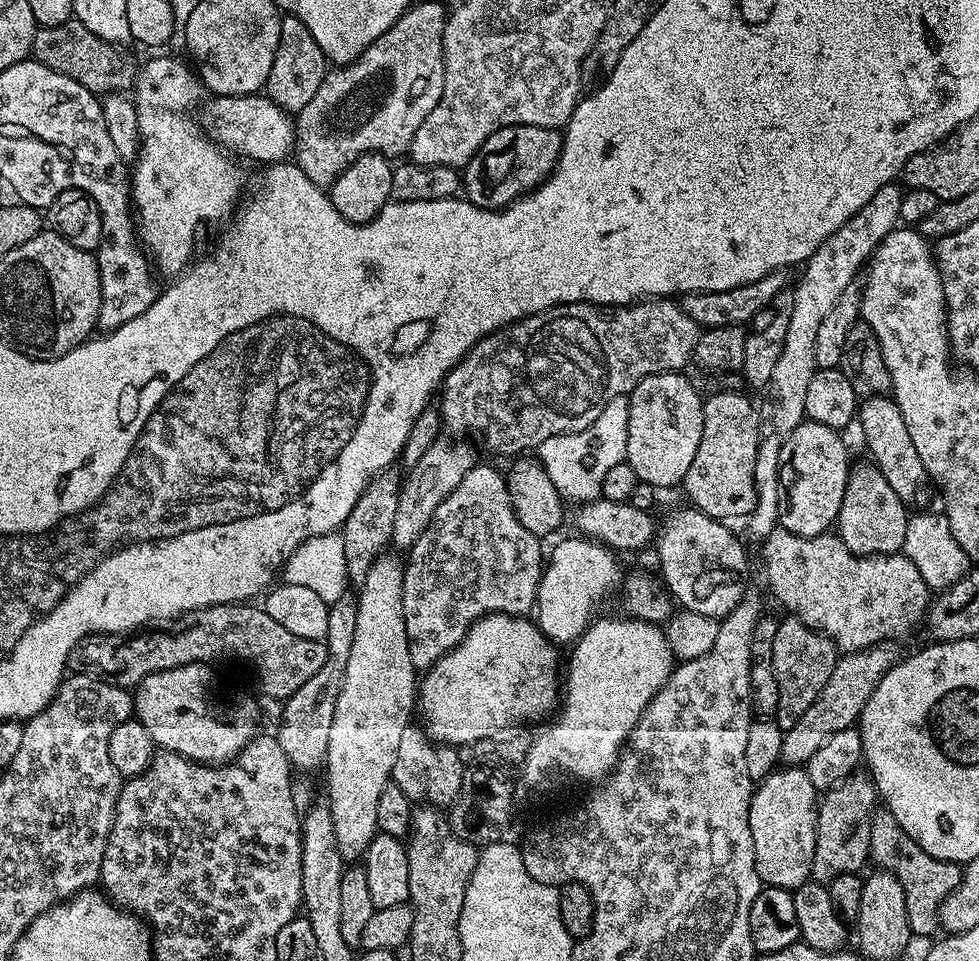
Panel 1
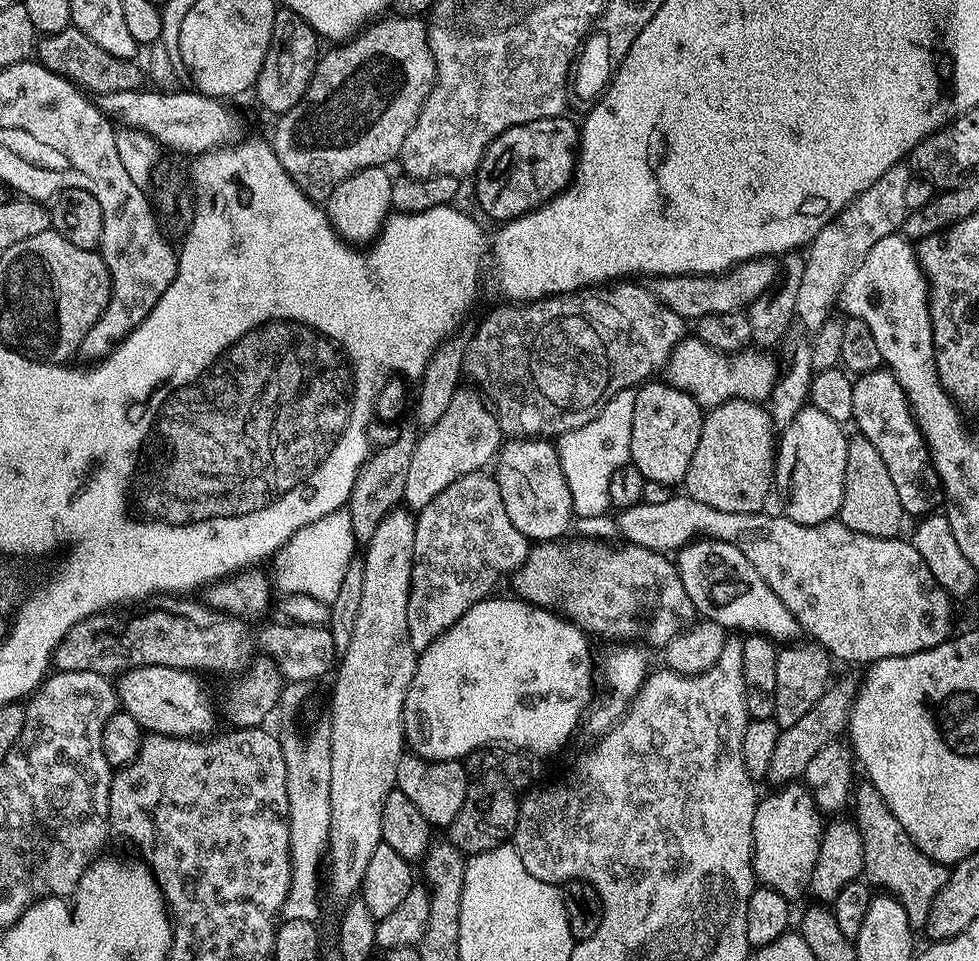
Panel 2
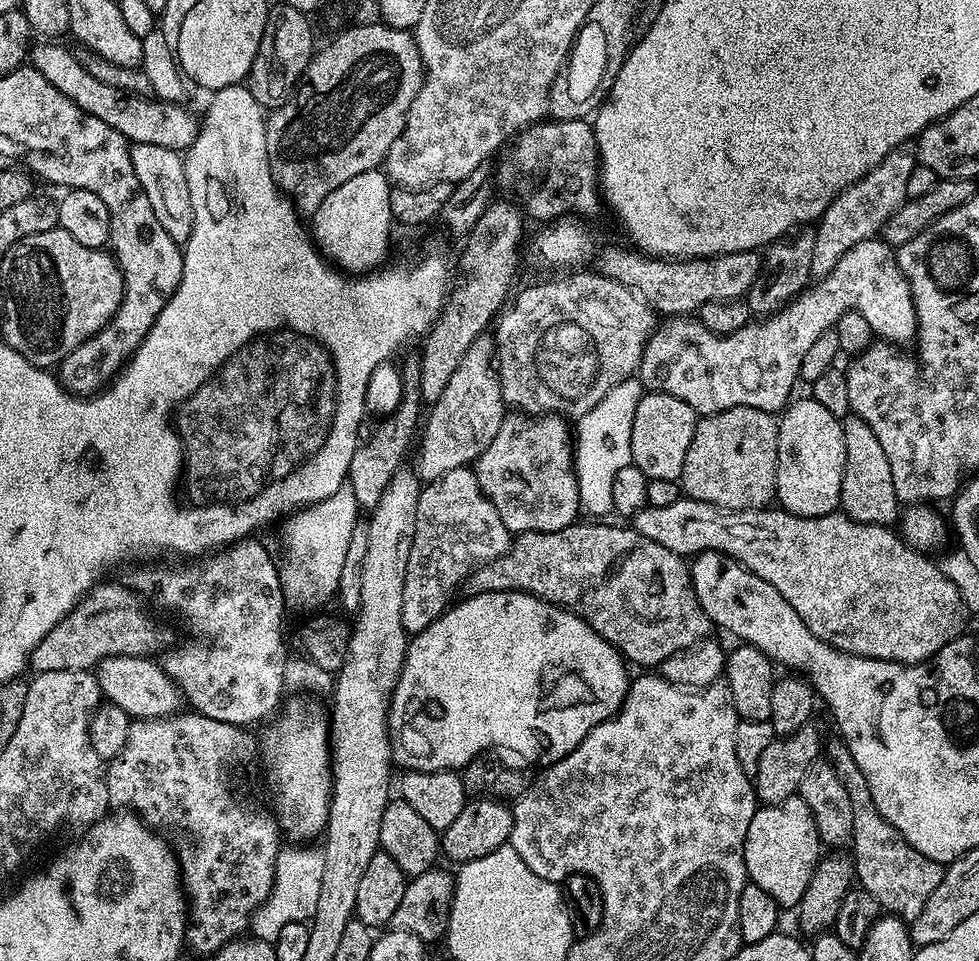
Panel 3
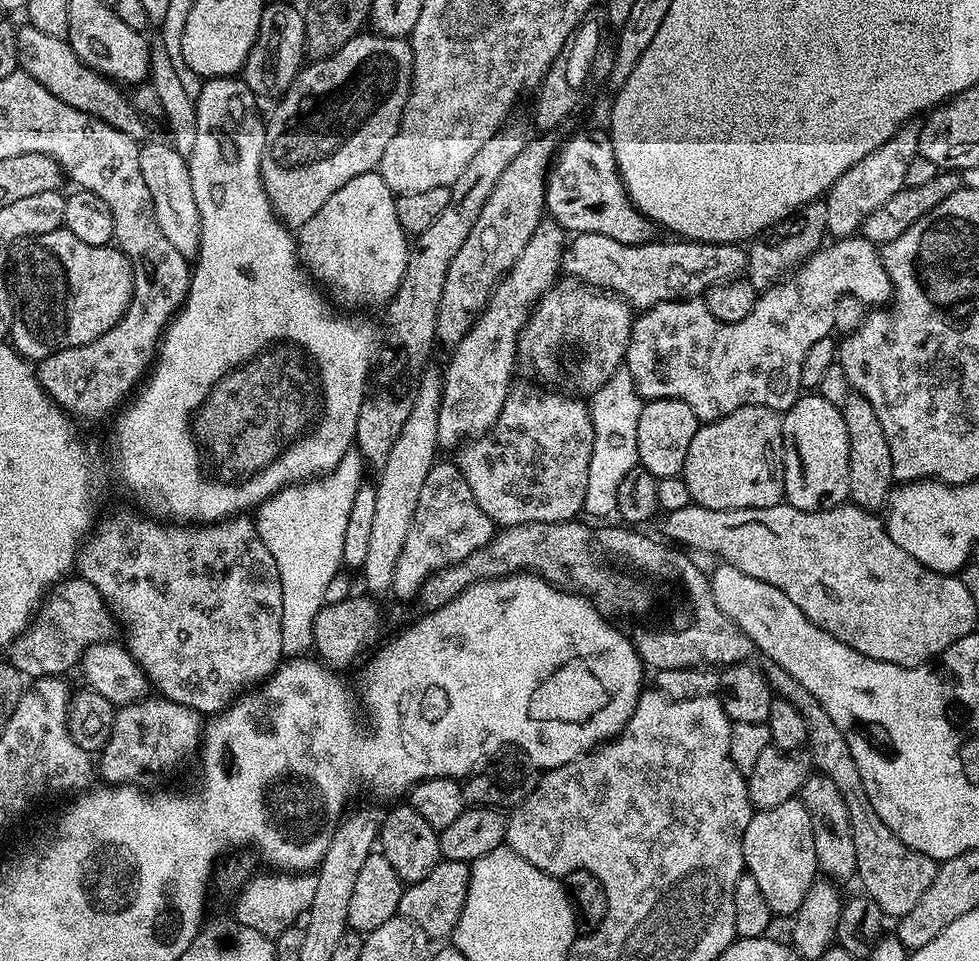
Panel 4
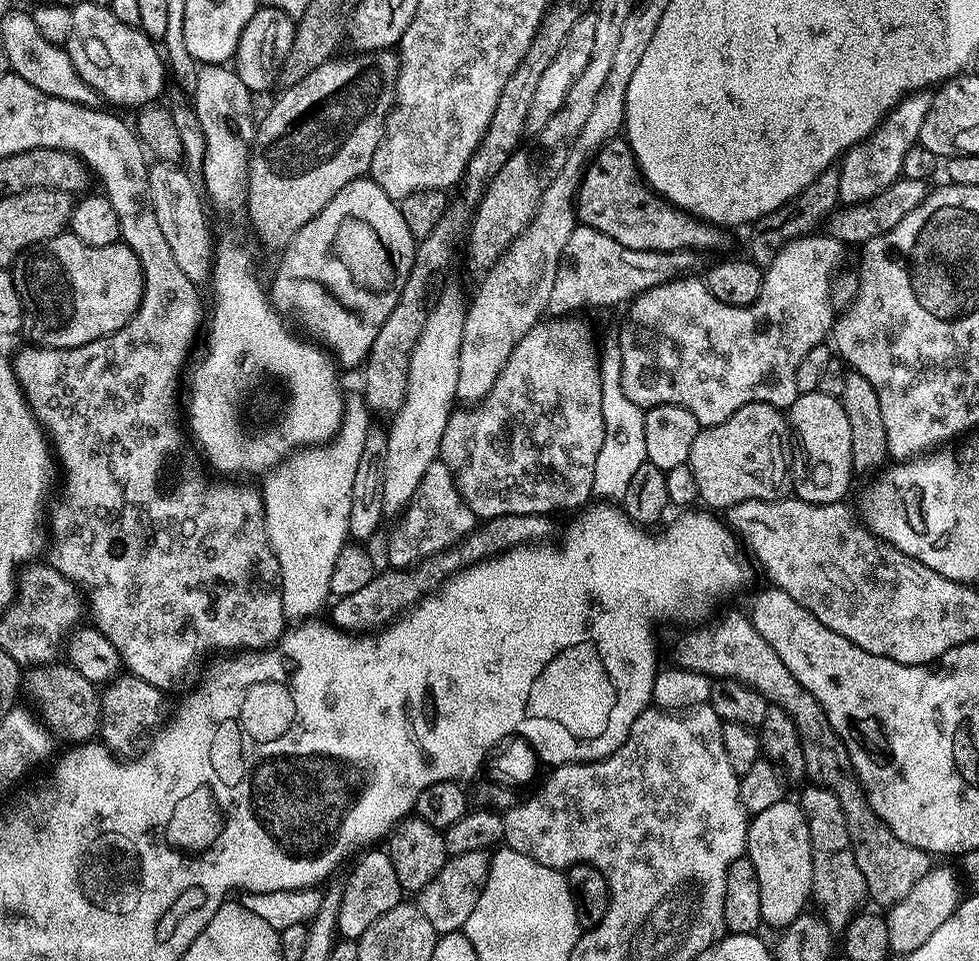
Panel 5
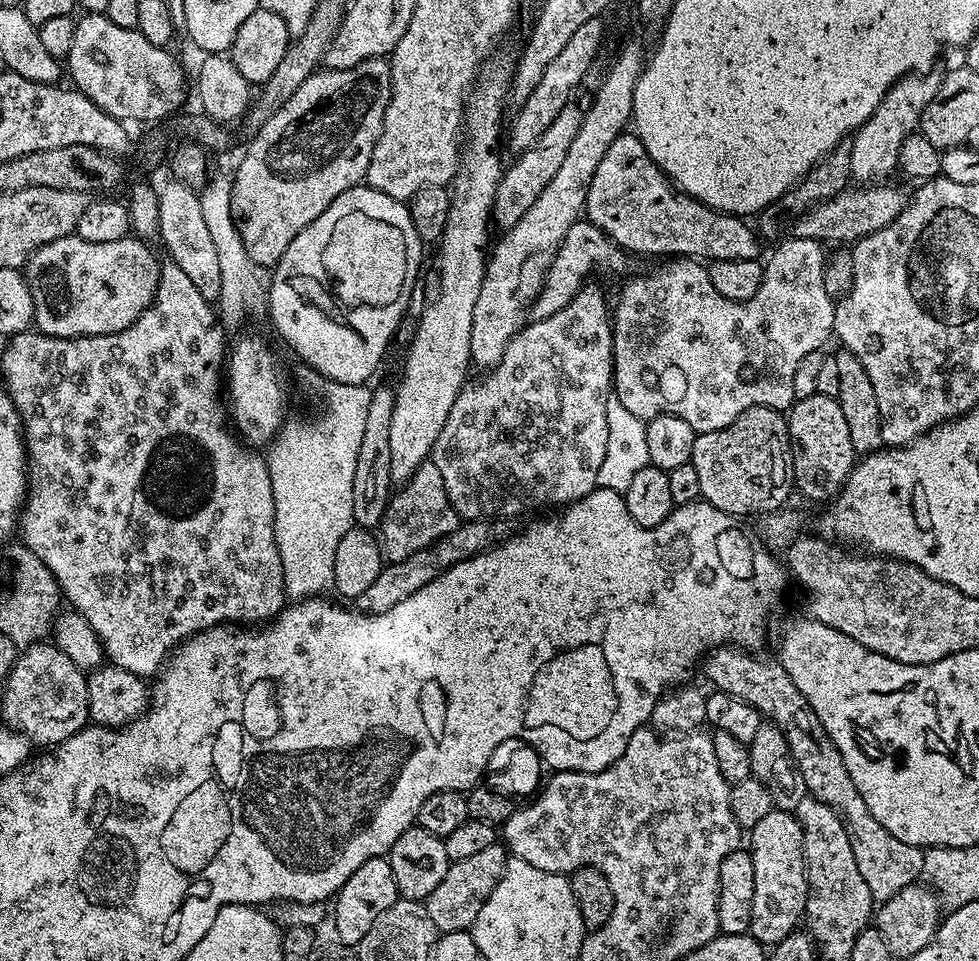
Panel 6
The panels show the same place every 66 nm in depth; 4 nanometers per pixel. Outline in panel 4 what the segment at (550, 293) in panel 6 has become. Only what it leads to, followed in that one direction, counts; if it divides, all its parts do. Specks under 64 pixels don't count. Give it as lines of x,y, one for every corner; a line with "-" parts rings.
575,233
567,241
562,261
565,277
580,280
628,301
633,309
652,308
671,300
703,297
710,286
743,277
748,271
748,250
743,243
707,244
668,238
665,244
614,242
606,234

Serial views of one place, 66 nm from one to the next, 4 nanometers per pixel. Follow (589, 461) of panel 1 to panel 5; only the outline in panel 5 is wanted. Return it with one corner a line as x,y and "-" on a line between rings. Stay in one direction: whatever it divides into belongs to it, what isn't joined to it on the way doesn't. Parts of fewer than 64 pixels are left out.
612,338
598,348
600,358
600,385
602,386
602,450
598,450
598,462
594,462
594,486
592,495
600,502
620,502
626,494
626,485
638,466
646,463
645,409
638,407
622,390
622,350
619,339

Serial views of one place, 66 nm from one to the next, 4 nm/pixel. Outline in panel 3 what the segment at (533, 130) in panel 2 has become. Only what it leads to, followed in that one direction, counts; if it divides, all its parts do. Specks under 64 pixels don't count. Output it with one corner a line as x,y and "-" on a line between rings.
548,118
532,124
507,145
499,160
496,172
494,168
495,187
509,192
504,193
509,197
528,195
522,208
529,217
544,220
540,222
555,222
569,214
592,216
600,204
602,208
602,192
598,187
600,151
596,149
593,125
587,119

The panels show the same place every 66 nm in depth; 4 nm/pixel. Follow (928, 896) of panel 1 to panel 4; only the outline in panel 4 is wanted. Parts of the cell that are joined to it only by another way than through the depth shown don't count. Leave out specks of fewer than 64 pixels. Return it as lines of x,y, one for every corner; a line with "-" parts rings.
769,663
766,668
768,685
781,700
788,700
802,714
808,731
807,751
810,753
810,764
819,775
830,778
842,790
842,798
846,798
846,810
850,814
850,834
854,834
854,854
856,855
856,876
863,891
884,911
885,917
899,918
910,914
914,905
926,890
930,890
930,882
934,882
937,861
926,854
906,846
878,818
878,810
870,806
870,798
866,798
866,786
862,786
862,774
858,774
858,762
854,762
854,754
850,754
850,746
846,746
846,738
842,738
842,730
834,726
830,714
818,702
802,682
798,682
786,670
777,664

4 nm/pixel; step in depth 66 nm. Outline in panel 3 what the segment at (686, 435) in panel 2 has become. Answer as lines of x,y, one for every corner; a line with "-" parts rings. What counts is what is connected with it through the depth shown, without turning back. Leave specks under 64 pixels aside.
645,391
644,397
638,402
638,410
634,414
634,426
630,429
630,454
632,463
646,474
649,480
666,478
679,481
682,474
682,462
686,462
686,450
690,450
690,442
694,442
694,430
698,414
682,398
674,398
674,394

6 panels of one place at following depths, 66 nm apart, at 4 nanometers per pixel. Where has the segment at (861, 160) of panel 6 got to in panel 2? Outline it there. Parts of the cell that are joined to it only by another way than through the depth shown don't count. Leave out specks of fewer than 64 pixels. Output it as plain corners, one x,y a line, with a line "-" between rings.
907,163
890,166
890,170
886,170
870,190
862,190
862,194
854,197
829,224
822,226
811,244
807,245
796,307
796,320
805,328
805,333
817,332
833,315
845,278
860,265
866,254
870,254
870,246
882,238
897,235
903,229
909,214
906,182
910,182
913,175

